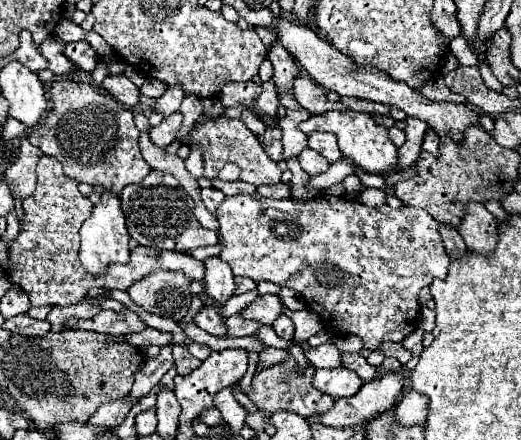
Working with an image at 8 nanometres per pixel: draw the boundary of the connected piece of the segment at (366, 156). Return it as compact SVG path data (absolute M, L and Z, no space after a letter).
M355 110L325 112L325 114L311 116L309 120L305 120L305 124L301 124L301 130L305 134L309 134L313 130L335 134L343 156L351 158L365 172L381 172L381 170L389 172L389 170L393 170L397 166L397 146L389 140L387 128L379 126L375 122L373 114L363 114L363 112L355 112Z

